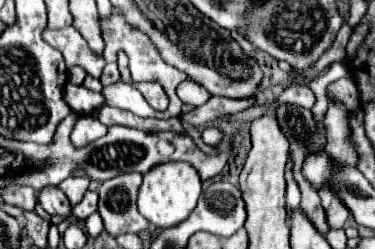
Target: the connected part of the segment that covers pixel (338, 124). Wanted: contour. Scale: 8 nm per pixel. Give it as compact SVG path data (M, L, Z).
M330 101L326 119L326 139L328 139L328 153L334 161L338 163L348 163L348 165L356 165L356 153L354 153L354 143L350 141L350 129L348 129L348 117L346 111L340 103Z

